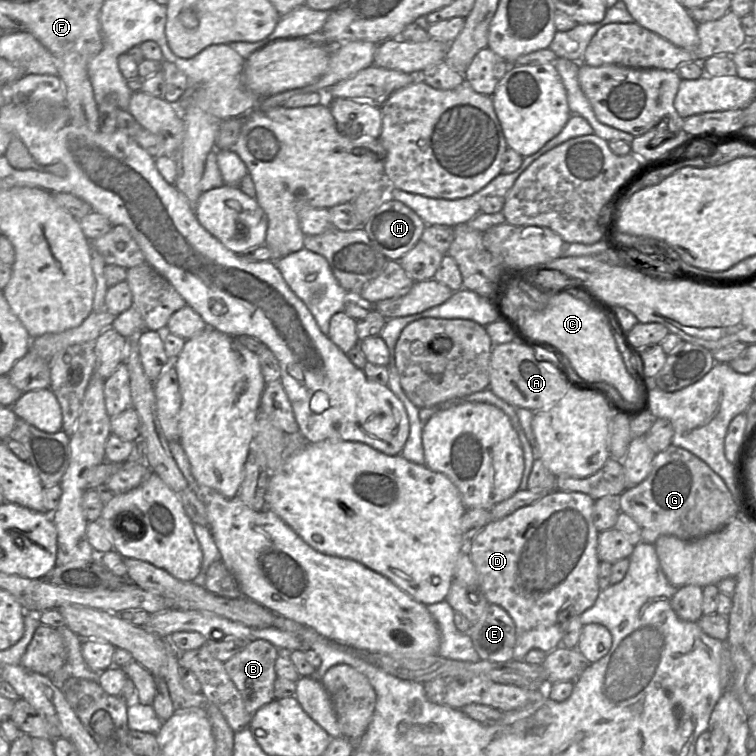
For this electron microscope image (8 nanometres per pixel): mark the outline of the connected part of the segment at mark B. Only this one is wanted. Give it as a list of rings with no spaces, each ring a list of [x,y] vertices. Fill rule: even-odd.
[[[254,639],[239,653],[224,662],[224,667],[236,688],[242,695],[245,707],[255,713],[262,706],[276,699],[274,683],[277,679],[275,662],[280,650],[264,639]]]

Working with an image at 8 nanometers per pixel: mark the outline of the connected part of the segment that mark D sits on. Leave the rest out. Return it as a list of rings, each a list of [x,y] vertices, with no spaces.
[[[554,490],[502,519],[490,521],[466,546],[485,599],[489,604],[506,610],[515,624],[516,642],[512,660],[524,661],[532,649],[549,653],[562,646],[570,620],[595,603],[600,593],[600,559],[597,554],[599,532],[592,521],[594,503],[593,498],[582,492]]]

